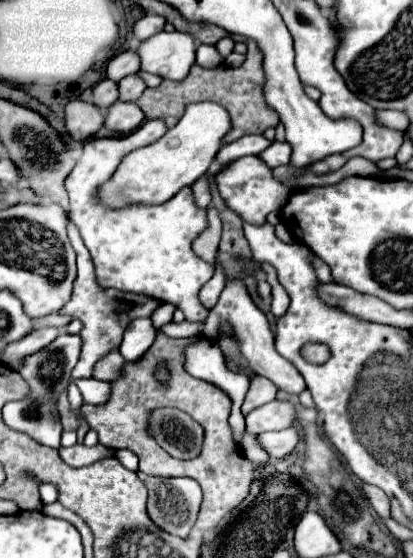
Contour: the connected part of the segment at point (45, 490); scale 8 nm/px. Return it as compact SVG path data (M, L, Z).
M42 484L40 486L40 496L42 496L42 502L44 504L56 502L58 500L58 488L54 484Z

